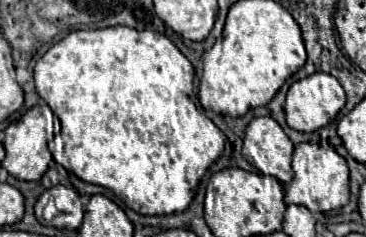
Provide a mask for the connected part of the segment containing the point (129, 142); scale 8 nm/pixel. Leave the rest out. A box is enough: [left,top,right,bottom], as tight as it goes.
[33,26,225,216]

